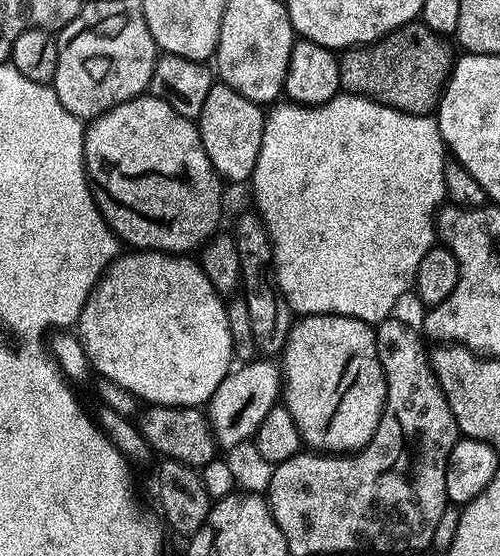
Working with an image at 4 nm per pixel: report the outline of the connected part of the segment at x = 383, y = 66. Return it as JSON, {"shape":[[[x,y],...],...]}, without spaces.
{"shape":[[[416,20],[398,26],[384,38],[370,44],[352,46],[339,58],[339,85],[346,93],[371,98],[402,114],[427,116],[439,104],[443,88],[451,77],[453,53],[440,35]]]}

